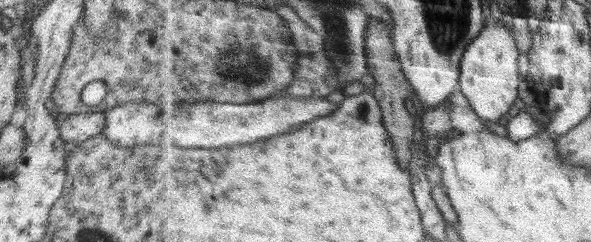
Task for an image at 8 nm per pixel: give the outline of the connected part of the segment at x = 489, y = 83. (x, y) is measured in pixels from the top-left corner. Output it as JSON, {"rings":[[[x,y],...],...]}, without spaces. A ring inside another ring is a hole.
{"rings":[[[492,16],[487,19],[486,30],[469,46],[462,64],[460,90],[469,98],[471,106],[483,120],[496,123],[507,122],[515,113],[517,96],[519,96],[518,42],[507,18],[497,20]]]}

